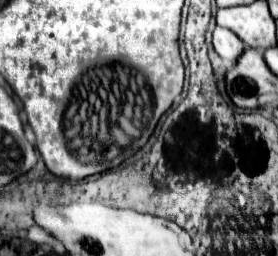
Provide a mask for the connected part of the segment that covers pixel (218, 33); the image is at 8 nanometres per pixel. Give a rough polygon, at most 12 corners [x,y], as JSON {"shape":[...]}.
{"shape":[[214,29],[212,45],[232,67],[246,45],[232,31]]}

